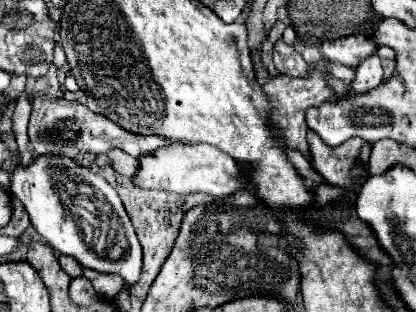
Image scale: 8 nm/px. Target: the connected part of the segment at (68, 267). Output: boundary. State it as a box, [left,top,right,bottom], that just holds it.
[60,256,82,278]

